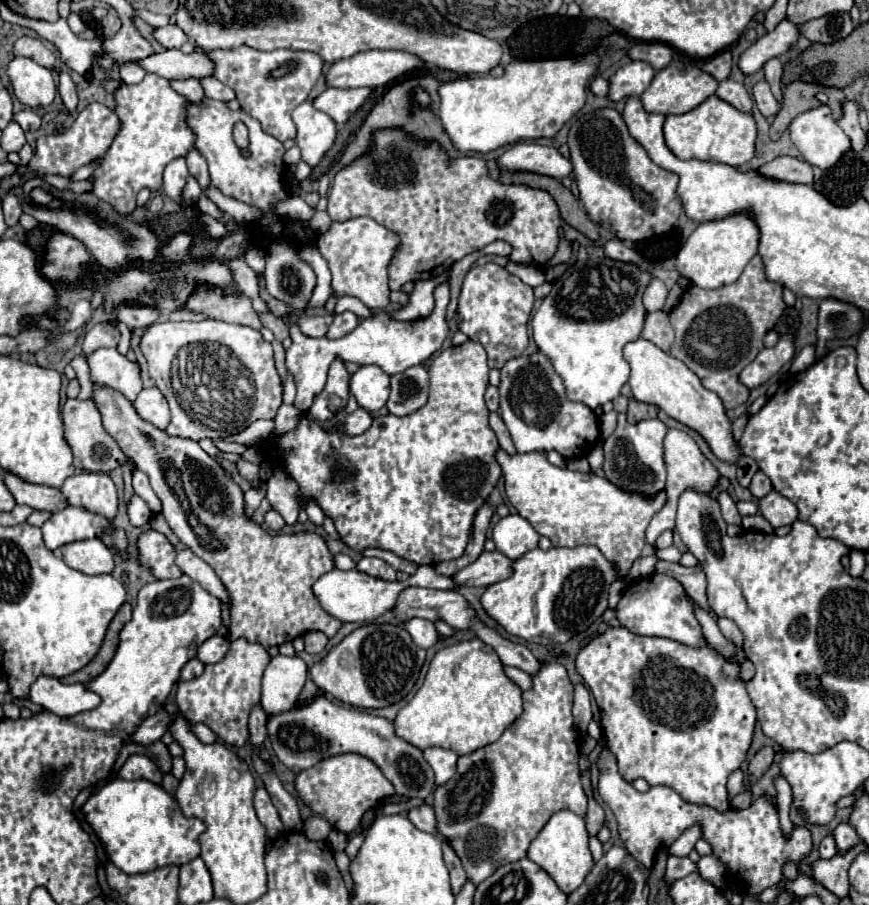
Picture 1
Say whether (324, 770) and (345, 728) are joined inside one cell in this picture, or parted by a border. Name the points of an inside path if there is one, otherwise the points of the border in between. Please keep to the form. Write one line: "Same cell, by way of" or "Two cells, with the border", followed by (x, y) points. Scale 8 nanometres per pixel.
Two cells, with the border (296, 774), (305, 771), (305, 769), (310, 769), (323, 759), (341, 755), (341, 753), (359, 753), (359, 755), (374, 761), (383, 772), (383, 775)

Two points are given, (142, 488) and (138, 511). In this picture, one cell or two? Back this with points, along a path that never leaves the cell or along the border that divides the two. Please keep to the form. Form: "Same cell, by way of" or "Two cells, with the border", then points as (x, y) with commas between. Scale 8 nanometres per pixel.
Two cells, with the border (136, 494), (139, 495), (139, 497), (141, 497), (141, 499), (143, 499), (145, 503), (147, 503), (152, 514)

